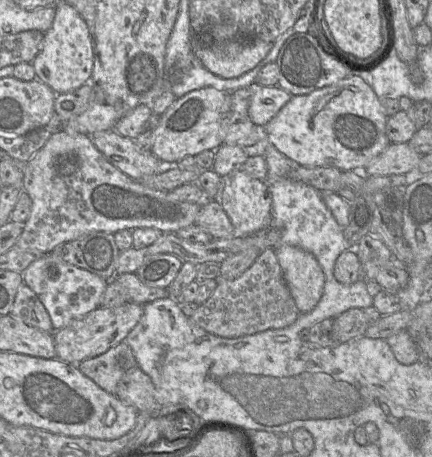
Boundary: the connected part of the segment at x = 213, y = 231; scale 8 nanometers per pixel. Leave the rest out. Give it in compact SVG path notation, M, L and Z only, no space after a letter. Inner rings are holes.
M219 201L201 206L195 225L210 233L214 239L235 237L234 227Z

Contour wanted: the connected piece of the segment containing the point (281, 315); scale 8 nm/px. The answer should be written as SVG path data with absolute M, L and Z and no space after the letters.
M274 248L266 249L240 277L218 280L210 298L190 319L200 328L221 338L239 338L293 324L300 312L291 296Z

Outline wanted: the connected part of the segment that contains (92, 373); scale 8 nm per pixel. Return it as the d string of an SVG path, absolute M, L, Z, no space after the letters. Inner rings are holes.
M122 341L104 354L82 361L78 364L78 369L100 388L116 395L118 384L123 376L137 366L132 349Z

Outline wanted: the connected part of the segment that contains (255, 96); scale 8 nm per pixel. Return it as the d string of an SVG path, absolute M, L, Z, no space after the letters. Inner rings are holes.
M252 83L247 87L250 92L249 116L251 121L265 126L290 100L292 95L281 87L265 87Z

